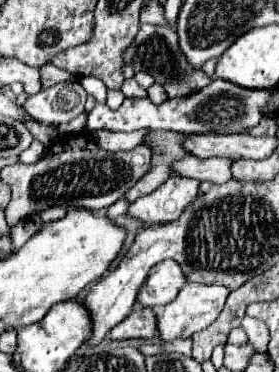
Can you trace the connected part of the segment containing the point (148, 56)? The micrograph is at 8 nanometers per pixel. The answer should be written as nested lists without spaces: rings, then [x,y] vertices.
[[[143,23],[133,45],[125,51],[125,63],[127,65],[131,63],[135,71],[147,71],[155,79],[155,83],[163,85],[169,99],[181,97],[181,95],[191,95],[193,91],[201,91],[203,87],[207,87],[213,81],[213,77],[205,75],[201,69],[189,67],[185,55],[181,55],[181,49],[177,43],[177,33],[169,25]]]

